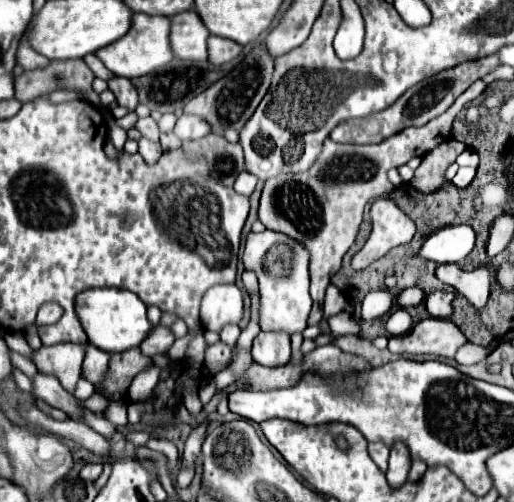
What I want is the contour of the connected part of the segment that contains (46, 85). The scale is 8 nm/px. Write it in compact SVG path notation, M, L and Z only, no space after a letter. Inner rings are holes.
M82 59L50 61L48 67L24 71L16 77L16 99L26 103L58 89L70 89L84 95L86 101L100 107L100 97L92 89L94 73Z

